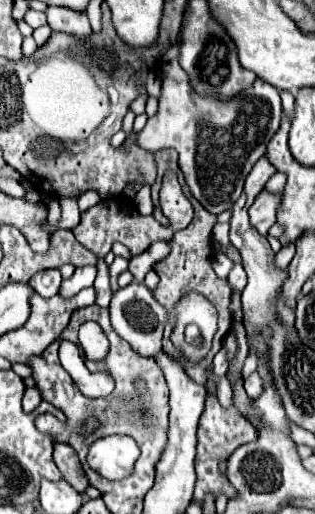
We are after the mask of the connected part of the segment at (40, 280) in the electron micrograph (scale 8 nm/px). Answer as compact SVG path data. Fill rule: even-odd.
M49 268L49 270L41 270L37 272L29 284L33 286L33 290L43 296L43 298L51 298L59 292L59 286L61 286L61 274L57 268Z

